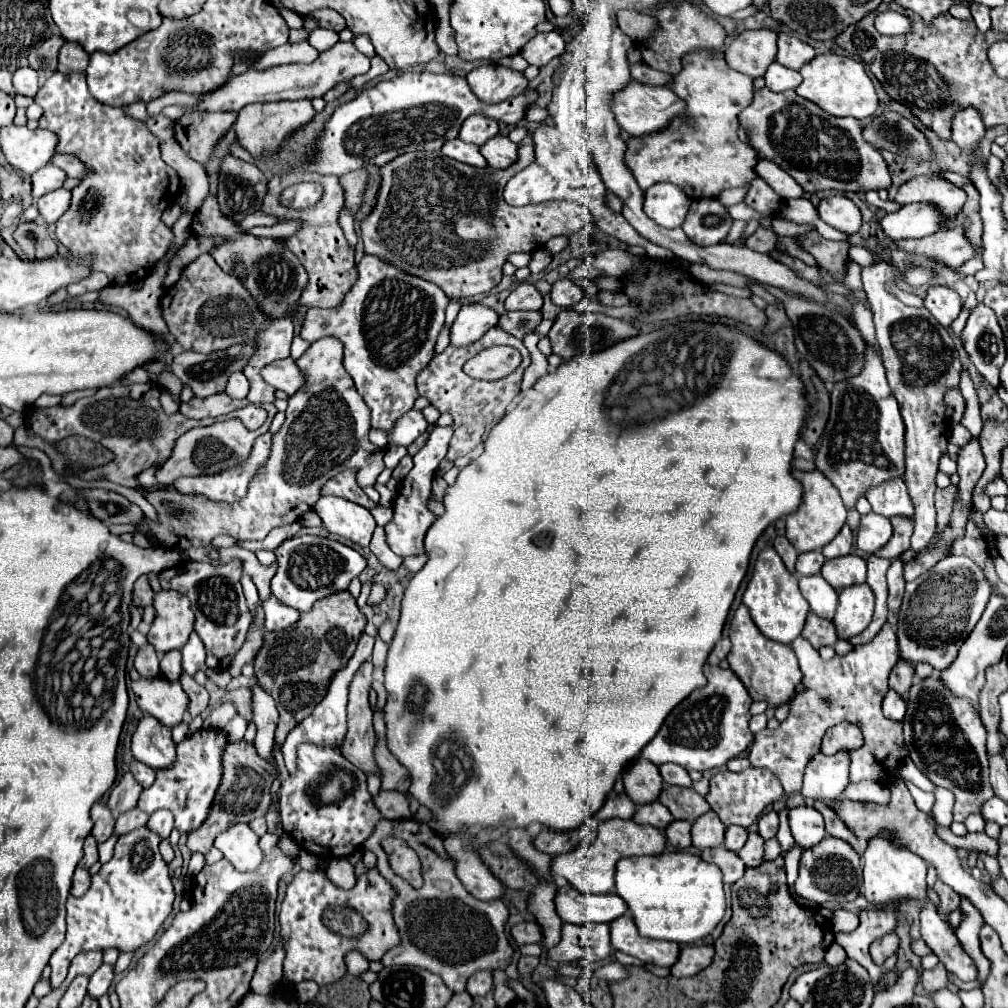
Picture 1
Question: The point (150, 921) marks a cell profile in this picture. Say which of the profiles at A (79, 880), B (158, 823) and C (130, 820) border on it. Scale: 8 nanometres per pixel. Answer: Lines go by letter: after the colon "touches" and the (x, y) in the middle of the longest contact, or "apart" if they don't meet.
A: touches (85, 892)
B: touches (154, 831)
C: touches (133, 830)

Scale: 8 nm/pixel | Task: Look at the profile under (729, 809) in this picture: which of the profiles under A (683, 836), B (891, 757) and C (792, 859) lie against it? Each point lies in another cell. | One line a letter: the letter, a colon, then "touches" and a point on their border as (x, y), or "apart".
A: apart
B: touches (774, 776)
C: apart

